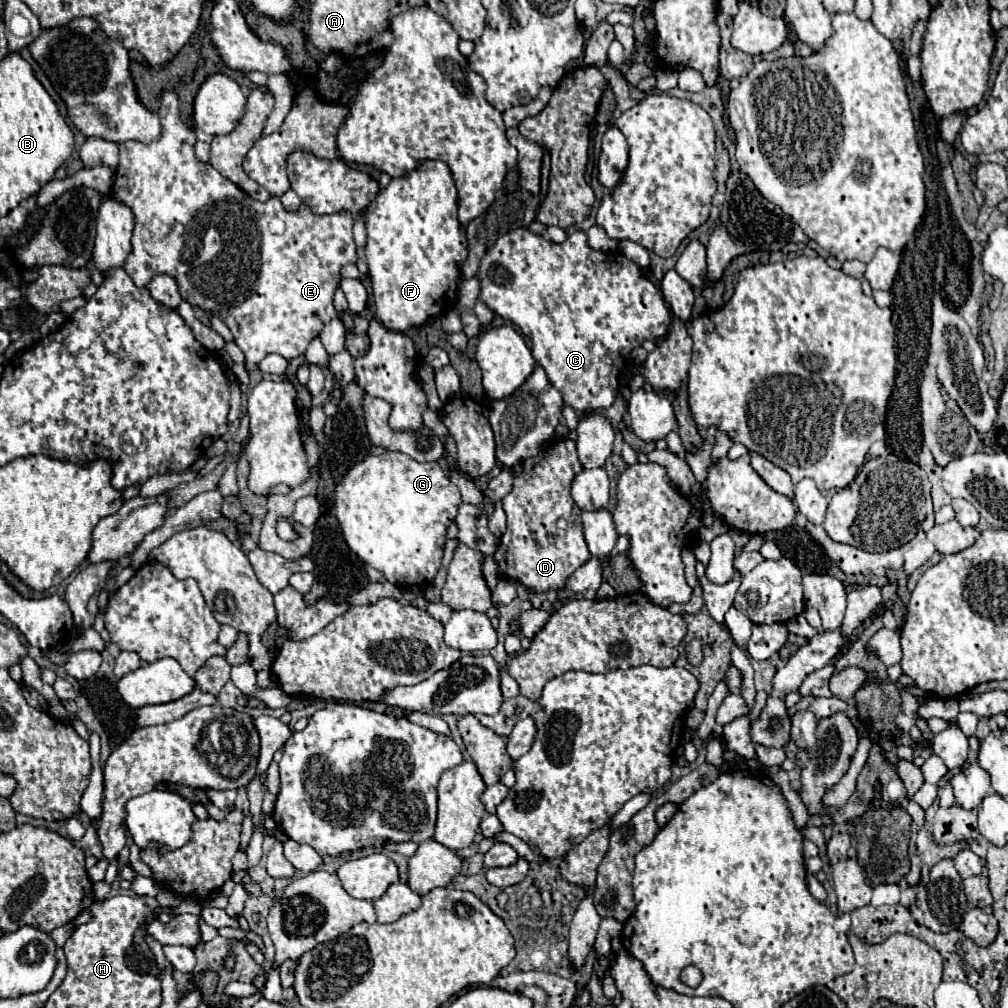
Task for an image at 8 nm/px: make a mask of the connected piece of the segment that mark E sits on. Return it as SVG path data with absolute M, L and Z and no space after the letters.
M175 92L163 94L159 118L163 134L157 142L123 142L119 146L121 160L115 172L113 198L129 206L135 216L133 250L125 262L125 272L139 288L145 288L157 274L175 278L183 300L191 306L199 306L207 316L217 316L229 326L235 344L247 358L247 370L255 370L257 364L273 352L287 360L305 354L305 348L323 326L341 316L333 306L333 294L339 288L341 268L357 262L351 212L343 210L319 216L305 204L289 212L281 206L279 198L269 198L267 202L251 200L247 194L241 198L239 186L223 178L211 164L197 160L193 152L197 138L179 118Z

